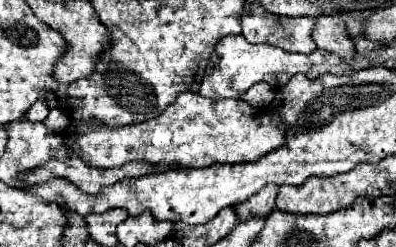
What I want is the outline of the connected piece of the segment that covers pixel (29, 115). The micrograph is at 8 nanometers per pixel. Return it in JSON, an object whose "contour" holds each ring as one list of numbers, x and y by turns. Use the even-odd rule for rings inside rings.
{"contour":[[36,103,34,107,30,107,28,111,26,111,26,119,30,119,32,123,36,123,36,121,44,121,46,119,46,115,48,115,48,105,46,103]]}

